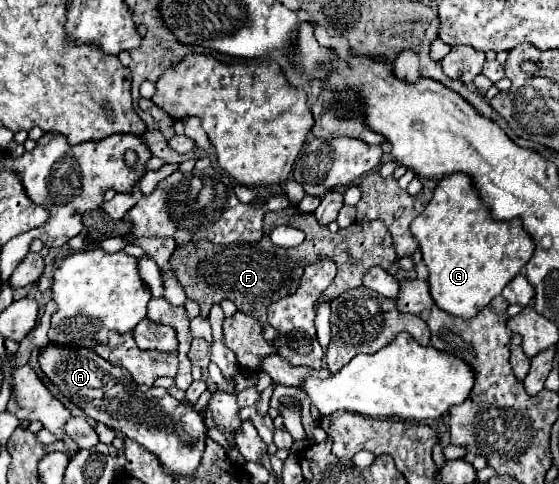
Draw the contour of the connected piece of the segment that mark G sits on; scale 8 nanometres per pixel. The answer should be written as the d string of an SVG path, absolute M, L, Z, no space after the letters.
M450 174L434 190L430 204L410 224L412 236L420 244L422 260L428 268L430 294L438 308L452 316L472 318L526 266L532 258L534 242L524 232L520 220L492 222L488 210L472 190L468 174Z

